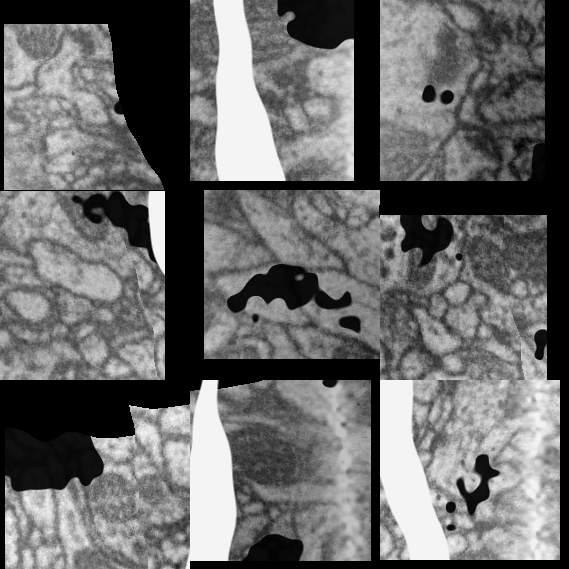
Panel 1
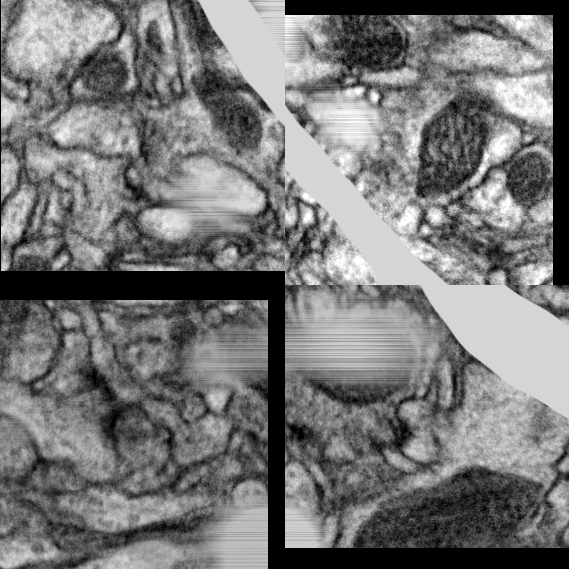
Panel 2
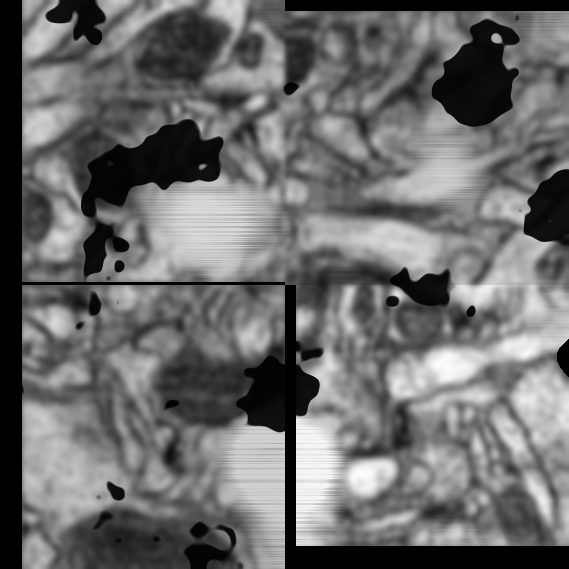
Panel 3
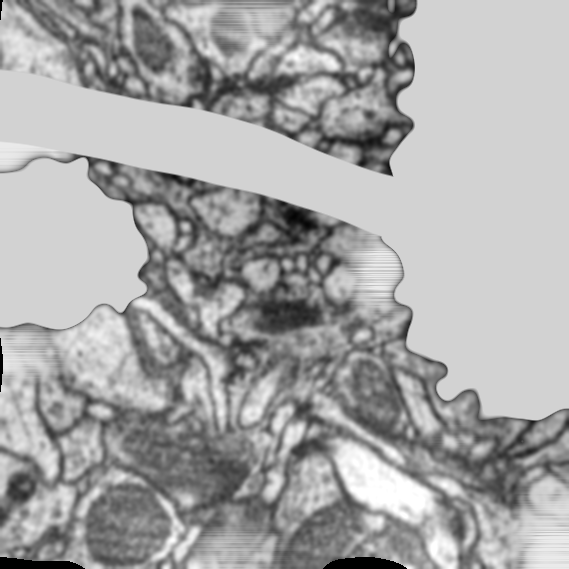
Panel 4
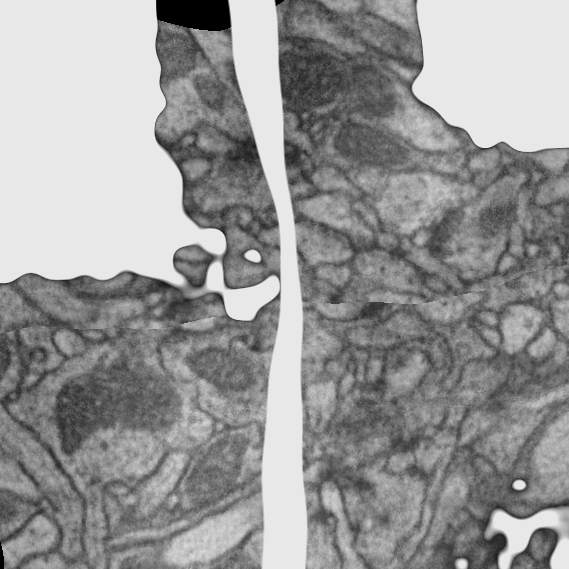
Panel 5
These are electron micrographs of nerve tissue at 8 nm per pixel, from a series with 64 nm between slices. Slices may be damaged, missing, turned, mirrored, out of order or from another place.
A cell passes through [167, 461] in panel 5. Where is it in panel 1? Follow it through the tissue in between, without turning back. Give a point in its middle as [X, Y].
[463, 320]

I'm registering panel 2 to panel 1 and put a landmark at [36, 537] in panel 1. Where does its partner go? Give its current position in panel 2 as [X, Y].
[154, 56]

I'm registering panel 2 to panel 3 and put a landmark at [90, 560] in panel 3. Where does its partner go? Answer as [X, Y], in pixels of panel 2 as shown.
[515, 509]

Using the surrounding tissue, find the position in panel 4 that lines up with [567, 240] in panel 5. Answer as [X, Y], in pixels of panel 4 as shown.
[77, 52]

